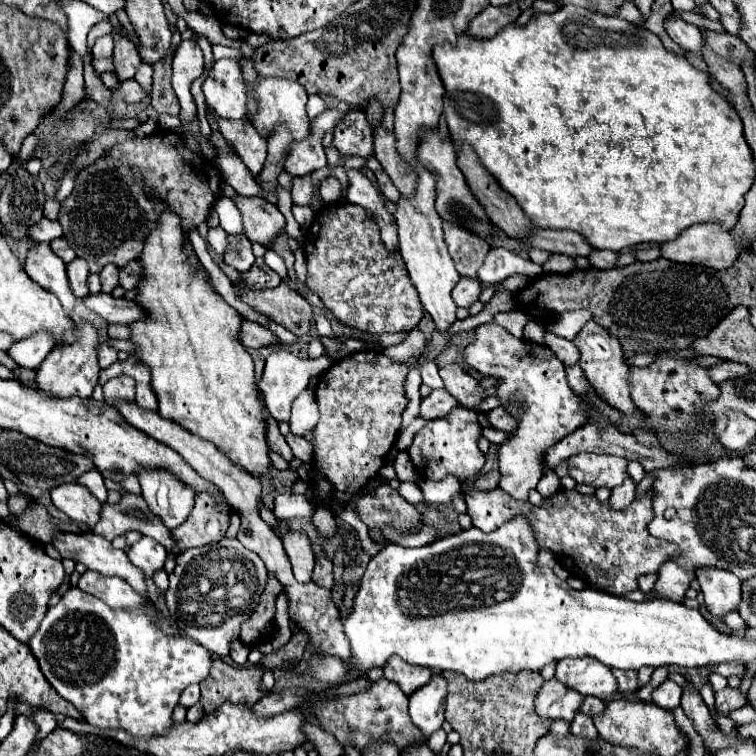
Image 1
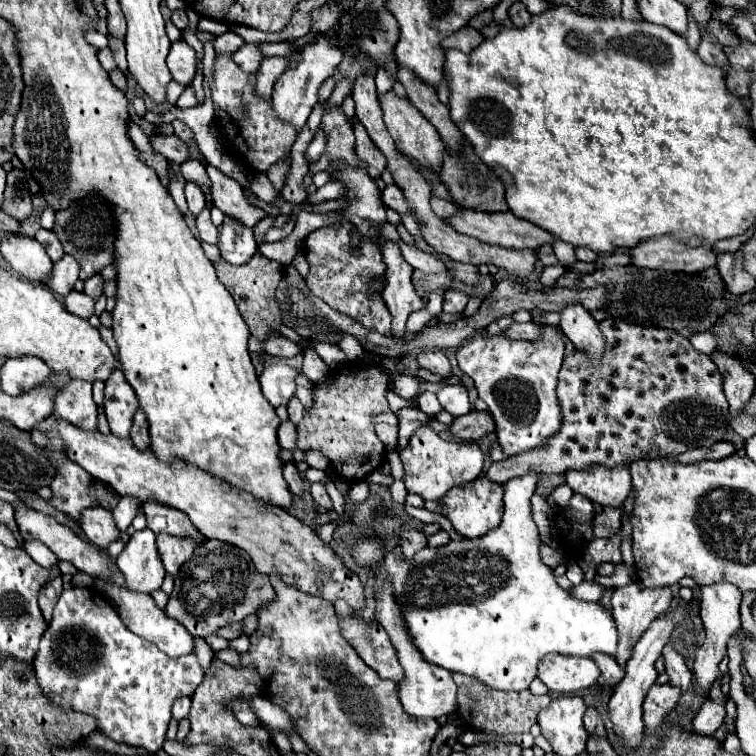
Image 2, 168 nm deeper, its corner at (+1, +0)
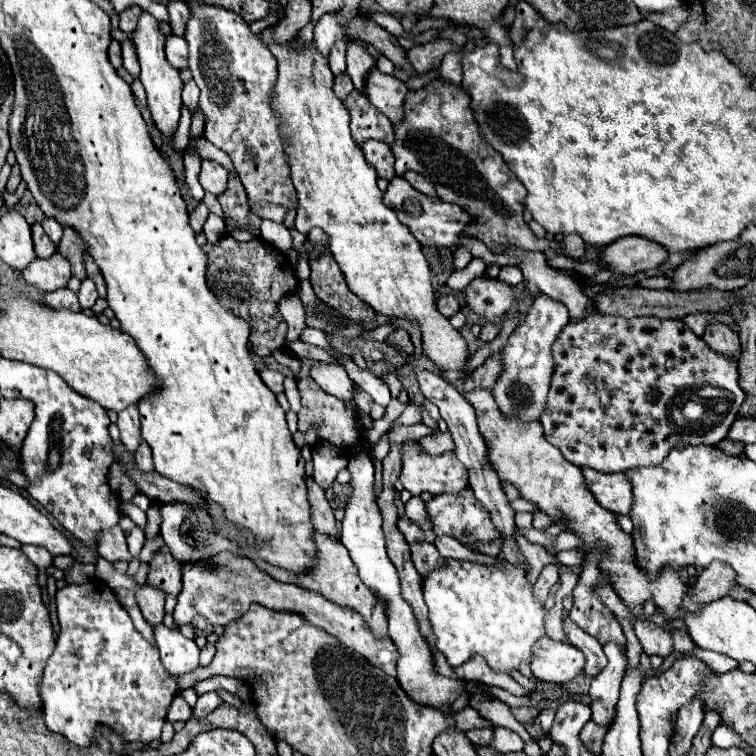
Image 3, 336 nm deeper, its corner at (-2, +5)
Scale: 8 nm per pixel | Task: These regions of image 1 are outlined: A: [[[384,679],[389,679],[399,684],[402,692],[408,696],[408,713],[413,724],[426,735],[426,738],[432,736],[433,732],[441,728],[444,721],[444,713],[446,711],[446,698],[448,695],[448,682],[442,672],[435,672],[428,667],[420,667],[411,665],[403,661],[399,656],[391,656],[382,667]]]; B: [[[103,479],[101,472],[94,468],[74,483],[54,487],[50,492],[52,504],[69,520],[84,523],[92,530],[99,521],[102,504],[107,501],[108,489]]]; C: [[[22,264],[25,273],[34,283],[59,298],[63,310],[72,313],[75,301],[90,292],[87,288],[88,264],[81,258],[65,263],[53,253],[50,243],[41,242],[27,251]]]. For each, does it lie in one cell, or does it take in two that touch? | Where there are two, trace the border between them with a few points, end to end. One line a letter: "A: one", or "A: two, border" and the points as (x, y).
A: two, border (432, 670), (427, 682), (407, 695)
B: two, border (75, 482), (82, 484), (101, 504)
C: two, border (66, 263), (66, 278), (70, 290), (77, 298)

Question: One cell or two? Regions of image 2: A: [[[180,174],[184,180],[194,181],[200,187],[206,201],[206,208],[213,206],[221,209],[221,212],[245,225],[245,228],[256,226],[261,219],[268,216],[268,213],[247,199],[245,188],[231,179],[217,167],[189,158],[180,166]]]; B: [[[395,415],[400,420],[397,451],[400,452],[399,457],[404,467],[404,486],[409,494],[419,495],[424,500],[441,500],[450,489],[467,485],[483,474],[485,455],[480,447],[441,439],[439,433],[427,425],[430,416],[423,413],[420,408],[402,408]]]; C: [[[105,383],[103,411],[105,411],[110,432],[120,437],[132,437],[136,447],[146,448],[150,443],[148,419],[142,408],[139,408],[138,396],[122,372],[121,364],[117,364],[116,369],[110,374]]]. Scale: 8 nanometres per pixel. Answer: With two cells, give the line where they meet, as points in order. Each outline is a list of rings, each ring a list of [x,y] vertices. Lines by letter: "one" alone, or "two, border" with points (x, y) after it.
A: two, border (205, 166), (206, 175), (210, 182), (213, 205)
B: two, border (426, 424), (420, 426), (409, 437), (405, 447), (400, 452)
C: two, border (139, 408), (131, 419), (129, 436)

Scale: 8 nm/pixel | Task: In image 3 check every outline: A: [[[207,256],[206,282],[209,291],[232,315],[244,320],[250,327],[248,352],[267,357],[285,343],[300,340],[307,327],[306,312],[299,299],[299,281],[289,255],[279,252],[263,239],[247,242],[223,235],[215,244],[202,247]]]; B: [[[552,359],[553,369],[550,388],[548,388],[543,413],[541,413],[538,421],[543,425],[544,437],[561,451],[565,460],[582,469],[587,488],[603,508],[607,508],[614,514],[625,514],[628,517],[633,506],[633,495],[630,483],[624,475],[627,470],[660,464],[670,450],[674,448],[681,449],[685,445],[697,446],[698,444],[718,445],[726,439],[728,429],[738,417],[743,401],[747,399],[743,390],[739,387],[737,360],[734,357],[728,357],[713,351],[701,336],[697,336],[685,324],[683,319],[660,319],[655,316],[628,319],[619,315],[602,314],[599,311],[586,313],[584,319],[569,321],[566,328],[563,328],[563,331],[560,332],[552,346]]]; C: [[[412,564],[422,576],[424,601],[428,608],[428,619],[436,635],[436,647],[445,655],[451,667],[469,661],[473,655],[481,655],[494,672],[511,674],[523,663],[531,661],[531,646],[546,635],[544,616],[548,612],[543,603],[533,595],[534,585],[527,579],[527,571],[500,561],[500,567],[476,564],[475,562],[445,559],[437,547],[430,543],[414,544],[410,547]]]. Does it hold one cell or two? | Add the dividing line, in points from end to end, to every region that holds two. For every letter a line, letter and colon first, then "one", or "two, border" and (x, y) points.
A: two, border (296, 292), (285, 295), (276, 304), (276, 311), (286, 324), (286, 342)
B: two, border (582, 469), (590, 467), (601, 472), (623, 473)
C: two, border (448, 559), (443, 567), (431, 571), (423, 579)

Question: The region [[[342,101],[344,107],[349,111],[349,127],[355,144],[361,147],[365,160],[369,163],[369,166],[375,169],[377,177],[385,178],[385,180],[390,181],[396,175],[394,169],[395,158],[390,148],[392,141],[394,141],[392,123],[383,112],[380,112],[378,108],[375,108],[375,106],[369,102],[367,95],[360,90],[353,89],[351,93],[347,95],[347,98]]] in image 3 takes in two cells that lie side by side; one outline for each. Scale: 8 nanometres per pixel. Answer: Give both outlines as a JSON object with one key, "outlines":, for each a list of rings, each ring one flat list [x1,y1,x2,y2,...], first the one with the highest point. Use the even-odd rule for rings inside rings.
{"outlines":[[[353,89,342,101,349,111,351,136,357,146,362,147,366,140,371,139,392,145,392,123,383,112,369,102,364,92]],[[366,140,362,144,361,151,369,166,375,169,378,178,390,181,395,175,395,158,390,145,379,140]]]}

